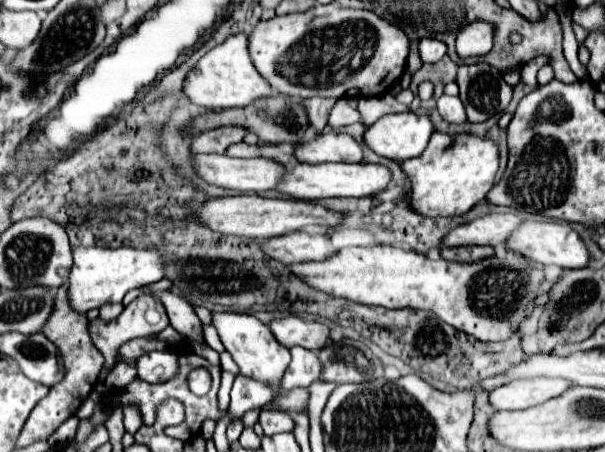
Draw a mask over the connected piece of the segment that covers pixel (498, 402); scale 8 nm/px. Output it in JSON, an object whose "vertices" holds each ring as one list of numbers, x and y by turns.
{"vertices":[[528,378,514,380,490,392,488,402,494,410,522,410,542,404,546,398,560,396,572,384,562,378]]}

